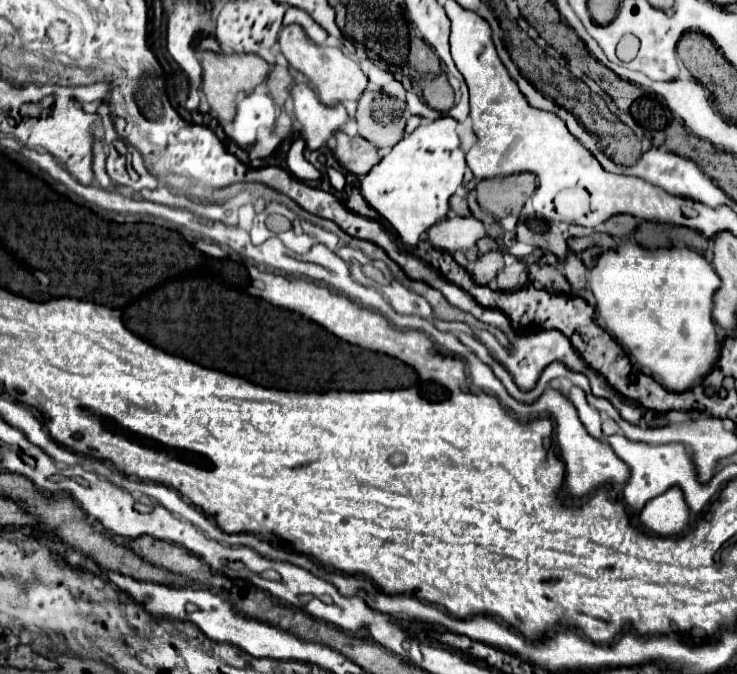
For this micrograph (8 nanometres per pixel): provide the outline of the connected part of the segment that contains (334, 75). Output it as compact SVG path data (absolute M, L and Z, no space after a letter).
M299 25L283 27L279 35L279 51L285 55L285 59L289 61L293 69L301 71L313 83L321 103L329 107L333 107L335 103L343 103L343 101L357 101L367 87L367 77L363 75L363 71L351 57L343 55L335 47L315 45Z

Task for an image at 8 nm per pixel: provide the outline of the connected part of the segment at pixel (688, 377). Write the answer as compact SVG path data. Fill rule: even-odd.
M623 243L617 251L599 255L595 267L589 269L589 289L595 297L595 311L599 325L623 345L631 365L641 373L653 377L659 385L673 393L689 391L705 375L711 373L719 359L719 341L713 323L713 295L721 281L703 255L689 247L669 247L659 251L645 251L639 245Z

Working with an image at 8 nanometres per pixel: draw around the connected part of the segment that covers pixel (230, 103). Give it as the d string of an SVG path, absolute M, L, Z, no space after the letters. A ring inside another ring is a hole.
M205 53L201 59L203 65L203 93L213 109L213 115L217 117L219 123L229 123L233 121L233 115L237 111L237 97L251 93L257 85L261 85L269 71L271 65L261 59L259 55L225 55L225 53Z

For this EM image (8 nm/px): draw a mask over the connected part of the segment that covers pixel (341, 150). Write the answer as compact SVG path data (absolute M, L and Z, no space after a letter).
M337 133L335 141L337 141L337 145L335 145L337 161L349 173L357 175L357 179L365 177L381 161L377 147L369 141L365 141L363 137L349 137L345 133Z

